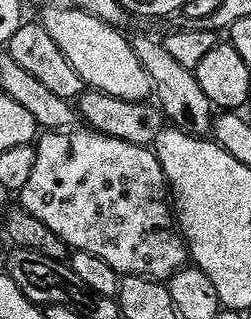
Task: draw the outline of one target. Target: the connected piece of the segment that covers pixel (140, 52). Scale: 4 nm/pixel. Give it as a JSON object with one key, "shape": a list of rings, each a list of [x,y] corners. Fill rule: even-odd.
{"shape":[[[151,37],[134,38],[133,46],[137,59],[141,61],[141,67],[151,80],[154,100],[164,118],[174,128],[190,133],[193,137],[206,138],[213,124],[213,106],[205,91],[201,91],[201,83],[197,83],[194,72],[181,67],[177,59],[169,56],[169,51],[165,51],[162,40],[154,41]]]}

